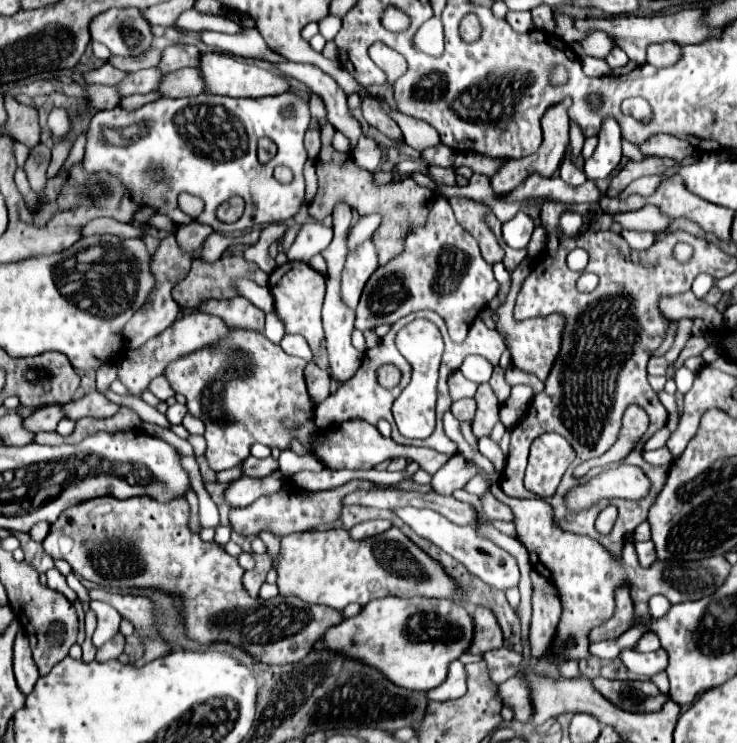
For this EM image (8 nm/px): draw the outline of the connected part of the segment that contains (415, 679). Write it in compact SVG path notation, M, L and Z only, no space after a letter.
M383 597L363 607L357 617L343 619L315 641L313 649L341 651L341 655L375 667L393 685L411 691L429 691L447 677L447 665L471 645L473 623L465 607L447 599Z

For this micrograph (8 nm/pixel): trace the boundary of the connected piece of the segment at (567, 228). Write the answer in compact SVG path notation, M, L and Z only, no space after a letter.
M564 213L560 218L560 227L566 234L577 234L589 226L589 218L578 213Z

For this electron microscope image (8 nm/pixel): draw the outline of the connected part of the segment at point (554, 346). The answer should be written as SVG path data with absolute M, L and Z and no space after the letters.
M526 258L517 266L511 274L512 285L507 298L497 309L497 331L505 337L505 343L509 347L511 353L511 363L525 371L525 373L533 373L539 381L545 381L557 355L559 355L559 347L561 347L561 337L563 337L563 329L565 329L565 317L559 313L547 315L547 317L535 317L535 319L525 319L525 321L515 321L513 319L514 303L521 289L521 285L532 269L531 261Z

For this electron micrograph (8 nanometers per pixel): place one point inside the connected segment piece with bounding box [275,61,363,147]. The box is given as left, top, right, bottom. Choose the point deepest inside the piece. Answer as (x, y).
(320, 83)

